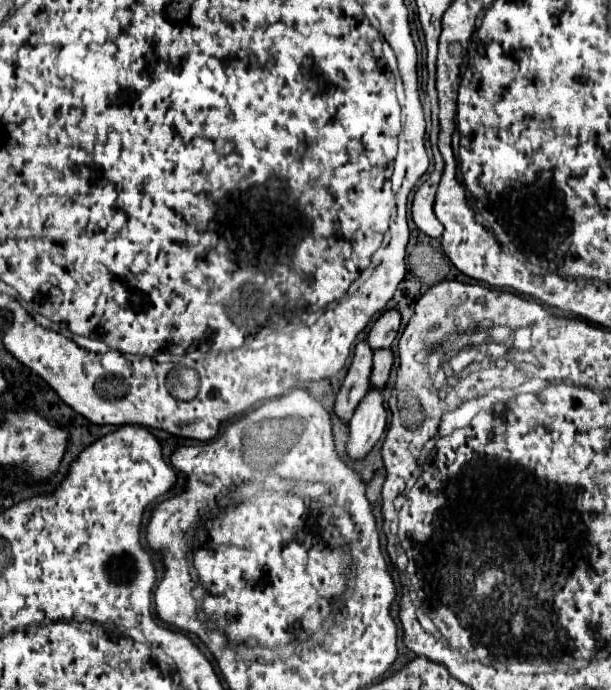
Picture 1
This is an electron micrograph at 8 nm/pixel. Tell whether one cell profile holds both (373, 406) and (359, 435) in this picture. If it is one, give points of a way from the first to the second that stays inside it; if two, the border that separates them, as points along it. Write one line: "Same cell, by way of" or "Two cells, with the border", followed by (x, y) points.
Same cell, by way of (363, 424)

